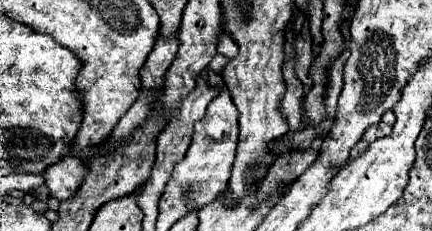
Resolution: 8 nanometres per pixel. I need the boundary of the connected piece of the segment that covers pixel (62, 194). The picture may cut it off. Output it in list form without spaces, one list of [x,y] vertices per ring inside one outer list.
[[[66,154],[58,164],[54,164],[54,168],[46,170],[46,186],[56,200],[64,202],[64,200],[70,200],[78,192],[86,176],[88,176],[86,164]]]

